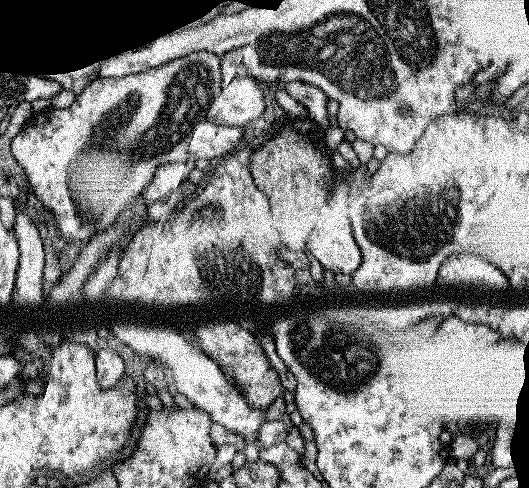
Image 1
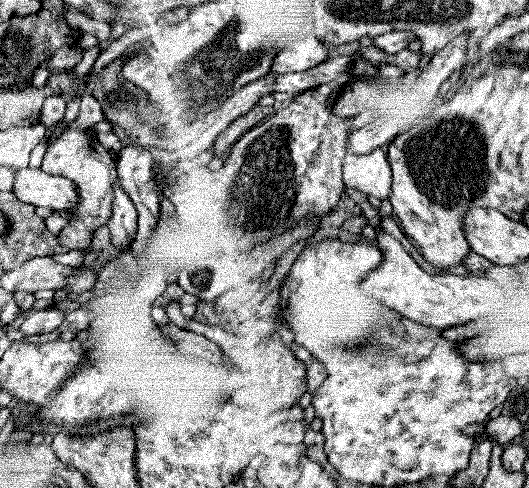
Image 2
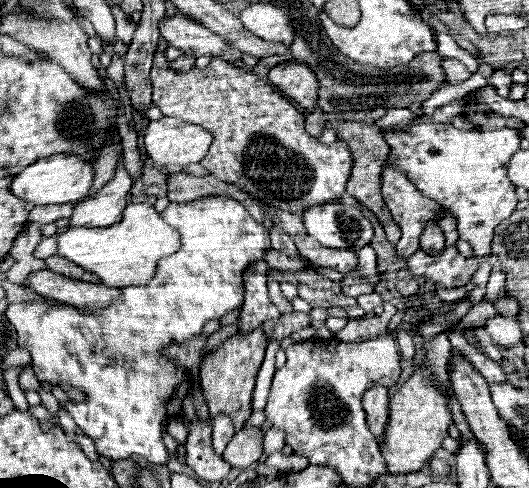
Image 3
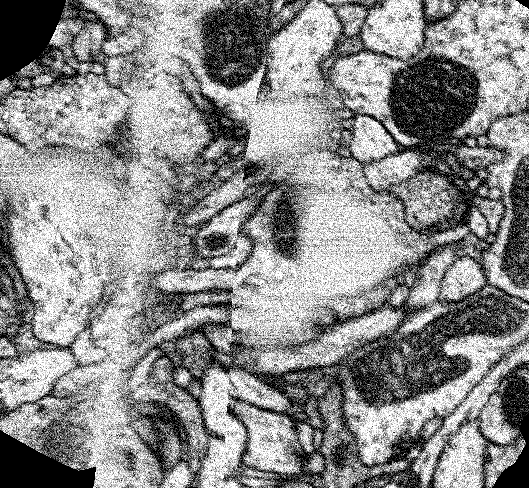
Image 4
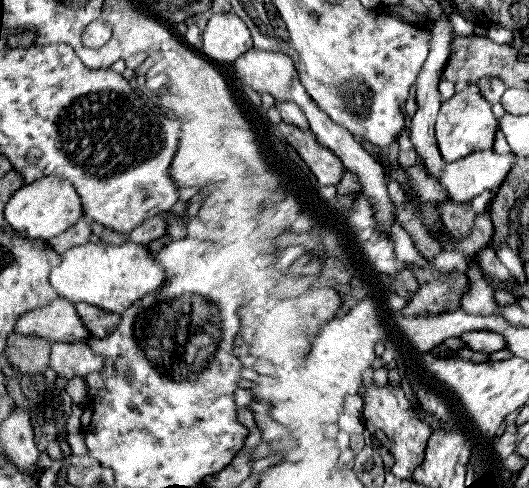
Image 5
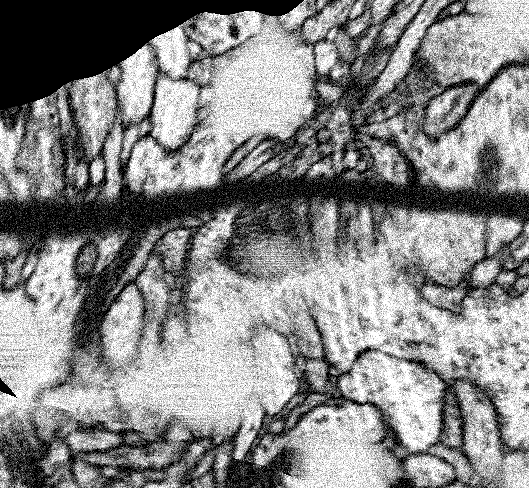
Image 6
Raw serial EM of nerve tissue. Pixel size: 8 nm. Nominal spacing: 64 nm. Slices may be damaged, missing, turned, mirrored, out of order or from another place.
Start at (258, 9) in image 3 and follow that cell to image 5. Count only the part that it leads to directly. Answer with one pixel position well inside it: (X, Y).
(224, 37)

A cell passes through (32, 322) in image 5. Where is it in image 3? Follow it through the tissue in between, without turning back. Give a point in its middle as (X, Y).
(51, 286)

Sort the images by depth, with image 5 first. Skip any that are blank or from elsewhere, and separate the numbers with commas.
5, 1, 4, 2, 6, 3

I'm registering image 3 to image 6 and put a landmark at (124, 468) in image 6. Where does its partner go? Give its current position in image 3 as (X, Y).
(135, 31)

